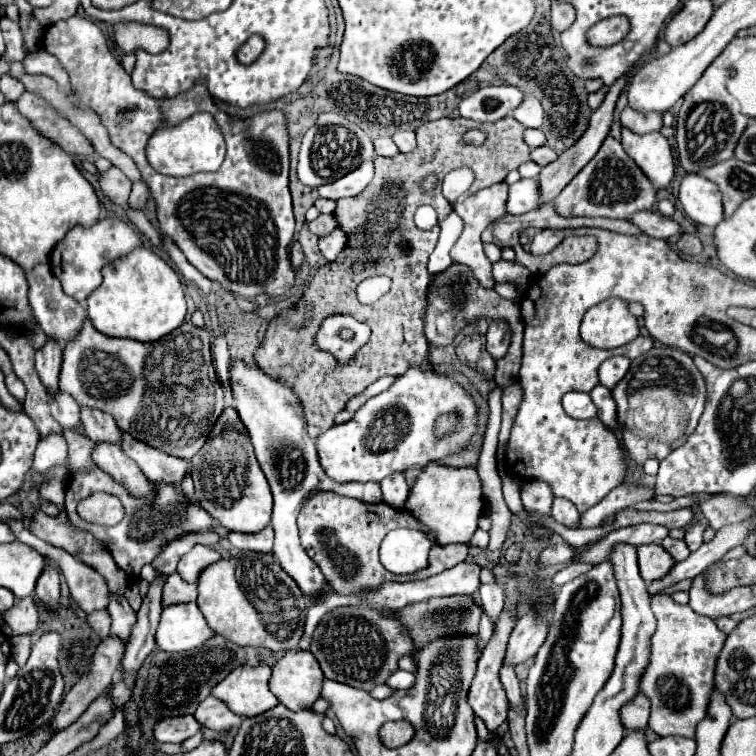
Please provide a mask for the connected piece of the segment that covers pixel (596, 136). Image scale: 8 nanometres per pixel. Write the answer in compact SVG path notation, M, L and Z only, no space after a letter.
M625 76L623 78L619 78L613 86L611 86L611 90L609 90L609 94L607 94L607 98L603 100L603 104L593 112L593 116L591 116L591 122L589 122L589 128L587 128L587 132L579 138L579 142L575 144L575 146L571 146L567 152L563 152L555 162L551 162L551 164L547 164L543 170L541 170L541 174L539 174L539 186L541 186L541 196L543 196L543 202L549 202L549 200L553 200L567 184L569 184L569 180L597 154L597 150L601 148L601 144L603 144L603 140L607 138L607 134L609 134L609 126L611 126L611 120L613 120L613 108L615 108L615 102L617 102L617 96L619 96L619 92L623 90L623 86L625 86Z

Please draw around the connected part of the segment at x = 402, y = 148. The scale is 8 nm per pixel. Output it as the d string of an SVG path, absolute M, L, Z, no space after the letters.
M397 132L397 134L393 134L393 142L397 144L399 152L411 152L415 148L415 134L413 132Z

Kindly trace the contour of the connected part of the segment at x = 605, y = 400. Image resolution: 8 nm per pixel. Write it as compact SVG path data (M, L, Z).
M597 384L593 390L591 390L591 398L595 402L595 406L599 408L599 414L597 418L605 424L605 428L609 430L617 430L619 428L619 420L617 420L617 404L611 396L611 390Z

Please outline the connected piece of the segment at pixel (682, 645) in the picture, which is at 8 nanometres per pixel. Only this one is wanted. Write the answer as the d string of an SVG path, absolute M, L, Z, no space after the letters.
M653 596L651 608L657 618L657 630L651 638L651 664L641 678L641 692L651 700L649 728L659 736L693 738L697 722L707 714L715 662L727 634L717 628L715 620L695 614L671 596Z

